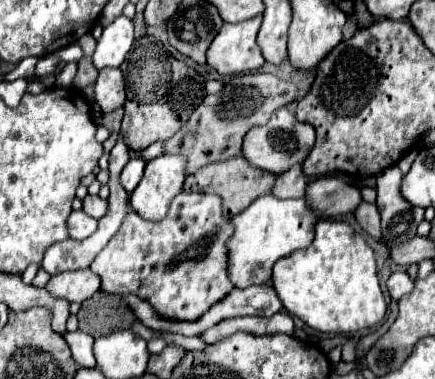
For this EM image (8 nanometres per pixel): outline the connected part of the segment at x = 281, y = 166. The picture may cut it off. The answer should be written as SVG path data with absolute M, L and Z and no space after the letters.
M279 108L273 112L267 124L253 126L247 132L247 136L243 138L241 152L243 152L243 158L247 158L251 166L259 170L267 170L277 176L285 172L287 168L291 168L293 164L301 164L311 152L313 144L315 144L315 130L309 124L299 122L289 108Z

